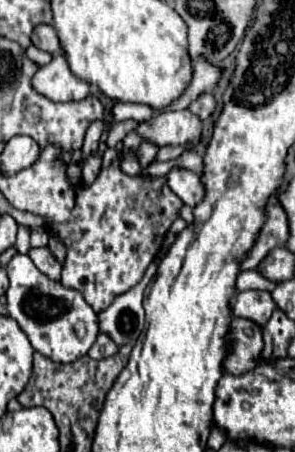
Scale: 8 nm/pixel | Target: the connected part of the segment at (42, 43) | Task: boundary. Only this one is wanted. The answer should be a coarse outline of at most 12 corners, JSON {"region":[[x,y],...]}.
{"region":[[38,25],[32,43],[50,55],[64,55],[52,25]]}

